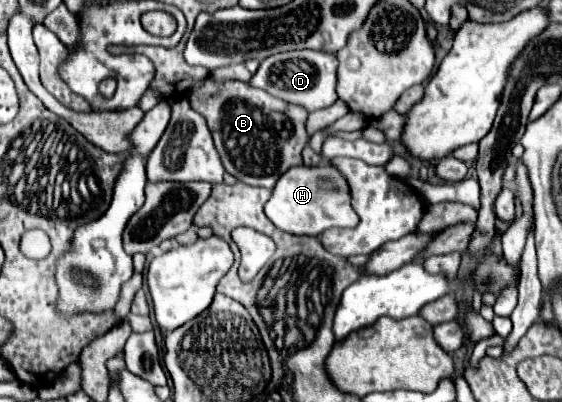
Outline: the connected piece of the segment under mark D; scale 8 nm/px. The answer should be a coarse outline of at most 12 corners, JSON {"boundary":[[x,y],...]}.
{"boundary":[[265,58],[249,84],[307,112],[337,100],[337,58]]}

